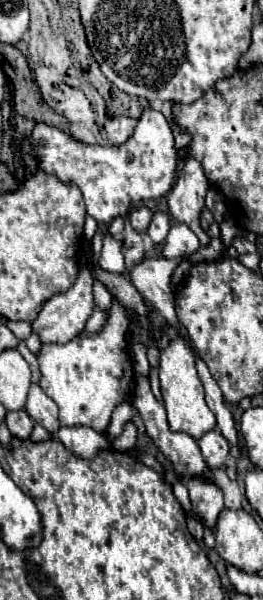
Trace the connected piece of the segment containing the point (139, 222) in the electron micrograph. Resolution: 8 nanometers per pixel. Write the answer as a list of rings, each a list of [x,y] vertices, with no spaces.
[[[137,207],[129,213],[129,221],[131,221],[131,227],[137,231],[137,233],[145,233],[149,223],[151,223],[151,217],[153,213],[147,209],[147,207]]]

